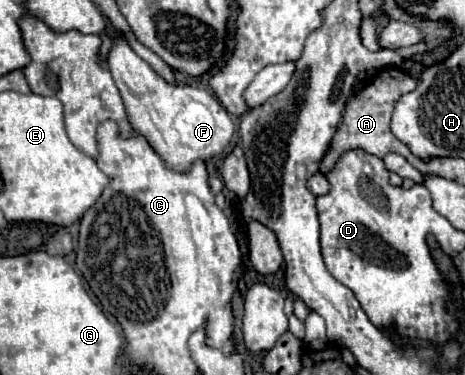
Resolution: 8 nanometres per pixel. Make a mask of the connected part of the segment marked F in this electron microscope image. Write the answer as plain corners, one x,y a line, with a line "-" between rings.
114,31
112,35
108,67
122,95
132,127
148,139
148,143
154,147
154,151
158,151
170,169
188,171
192,161
206,161
222,153
230,143
234,135
234,123
220,101
210,91
166,83
142,57
134,53
122,31

